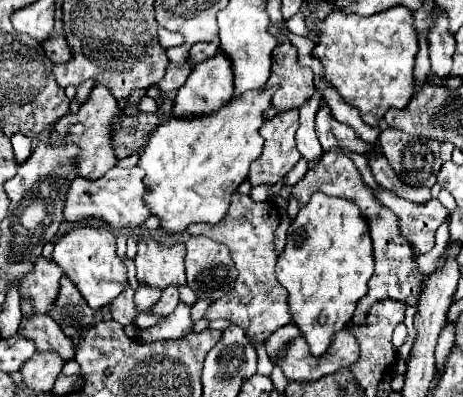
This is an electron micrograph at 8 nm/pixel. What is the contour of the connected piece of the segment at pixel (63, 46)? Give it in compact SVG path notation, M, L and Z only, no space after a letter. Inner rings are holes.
M50 37L50 41L44 41L42 47L54 65L66 65L72 59L70 47L64 37Z

